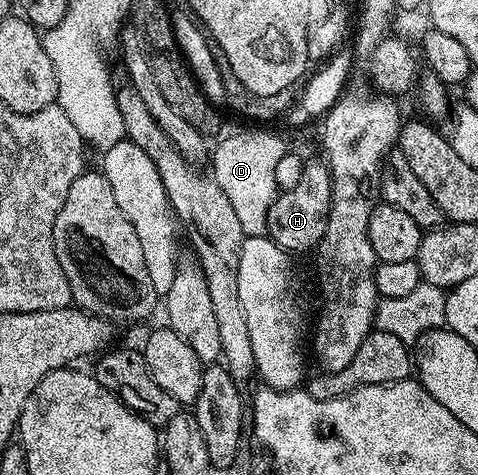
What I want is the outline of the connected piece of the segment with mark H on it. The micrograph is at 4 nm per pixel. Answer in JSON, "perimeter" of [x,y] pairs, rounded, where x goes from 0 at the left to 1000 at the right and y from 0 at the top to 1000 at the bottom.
{"perimeter":[[[638,337],[636,358],[623,387],[607,402],[586,406],[563,440],[559,497],[582,520],[628,533],[634,524],[659,526],[682,486],[682,469],[695,434],[695,371],[676,337]]]}

